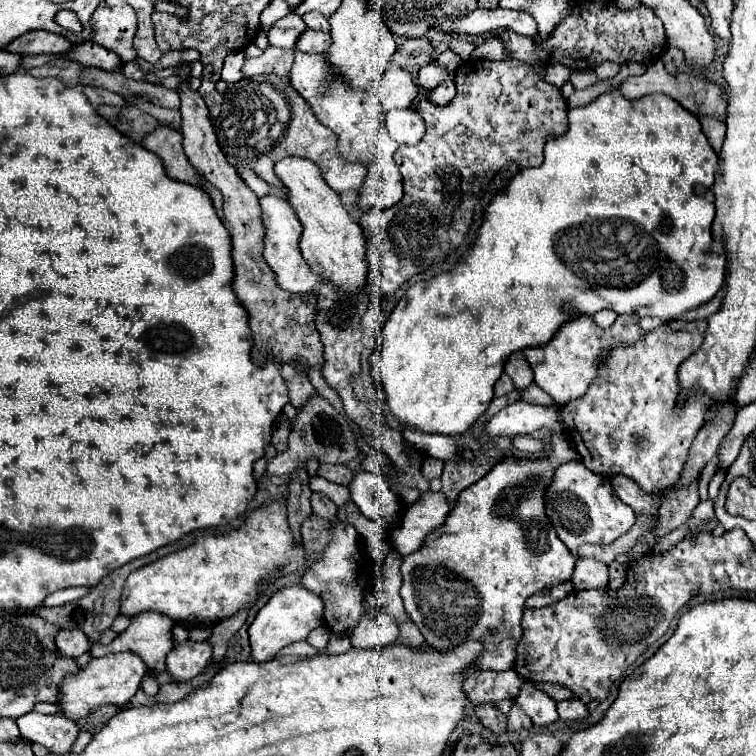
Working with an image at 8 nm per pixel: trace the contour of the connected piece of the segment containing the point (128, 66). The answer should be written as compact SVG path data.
M128 61L128 63L122 63L122 69L120 69L120 73L124 75L124 77L128 77L128 79L138 79L138 81L142 81L144 79L144 71L140 71L140 67L134 63L134 61Z

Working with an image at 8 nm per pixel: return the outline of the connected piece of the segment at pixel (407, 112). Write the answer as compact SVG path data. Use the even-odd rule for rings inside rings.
M400 109L400 111L390 111L386 117L386 127L388 133L394 141L400 145L416 145L424 137L424 121L420 115L416 115L414 109Z

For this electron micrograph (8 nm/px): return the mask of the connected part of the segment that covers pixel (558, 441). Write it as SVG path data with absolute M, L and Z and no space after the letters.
M552 431L552 451L542 459L502 459L492 467L488 475L470 485L458 495L454 509L448 513L446 523L430 533L424 545L402 559L402 587L400 595L404 599L404 609L416 627L422 631L426 645L434 649L456 647L464 641L478 639L486 645L478 665L492 671L508 671L516 661L516 645L522 637L522 611L524 601L534 593L552 589L564 581L572 579L576 557L568 553L568 547L558 539L550 519L546 517L546 489L554 479L558 465L576 461L578 453L562 431Z

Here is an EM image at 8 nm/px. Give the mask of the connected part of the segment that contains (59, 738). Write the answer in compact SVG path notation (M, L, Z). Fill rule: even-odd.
M36 711L26 713L24 717L16 719L20 735L26 741L44 745L54 755L64 755L72 751L72 745L78 737L78 729L74 721L56 713L56 715L42 715Z

